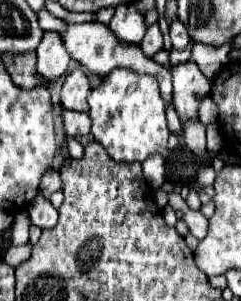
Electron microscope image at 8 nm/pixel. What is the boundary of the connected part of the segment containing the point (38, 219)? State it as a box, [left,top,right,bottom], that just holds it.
[29,196,57,228]

